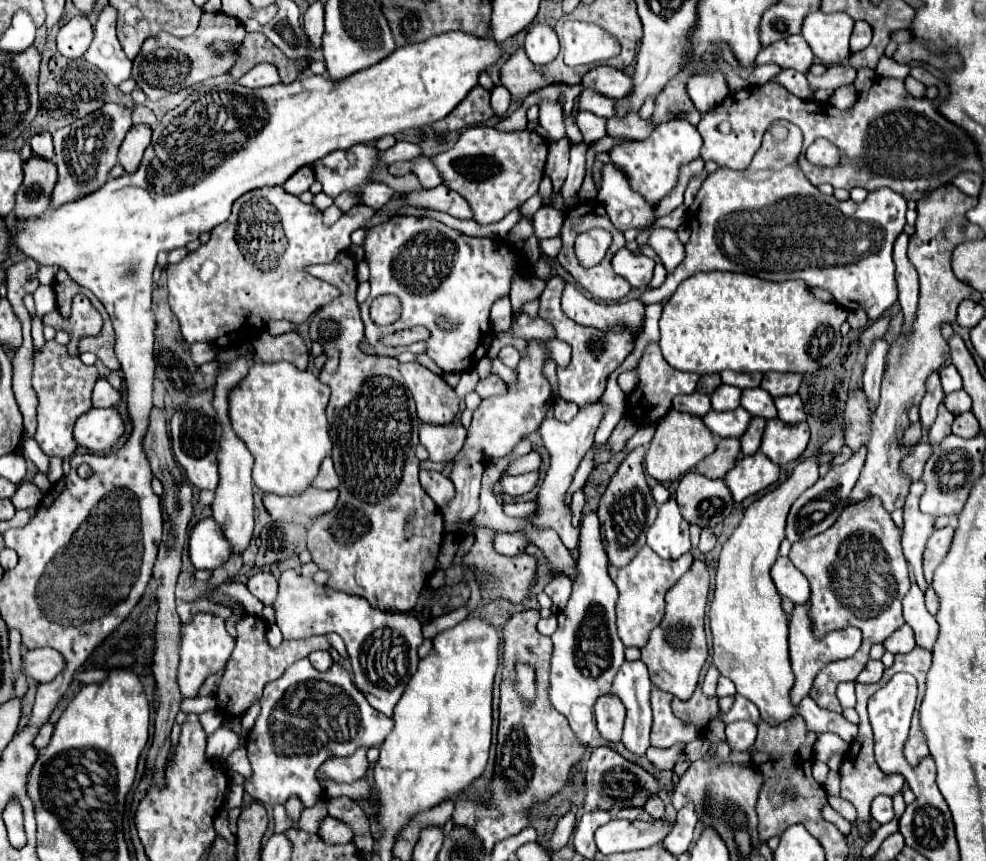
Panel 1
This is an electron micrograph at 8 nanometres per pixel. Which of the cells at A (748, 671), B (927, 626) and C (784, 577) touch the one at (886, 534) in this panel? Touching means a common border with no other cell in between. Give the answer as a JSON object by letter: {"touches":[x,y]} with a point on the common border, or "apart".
{"A":{"touches":[822,706]},"B":{"touches":[901,603]},"C":{"touches":[803,574]}}

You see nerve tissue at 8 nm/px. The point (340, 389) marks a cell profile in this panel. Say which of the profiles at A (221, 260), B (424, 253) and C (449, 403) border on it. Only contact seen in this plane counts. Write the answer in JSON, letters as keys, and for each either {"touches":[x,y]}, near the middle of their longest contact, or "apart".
{"A":{"touches":[324,280]},"B":{"touches":[361,320]},"C":{"touches":[410,393]}}

